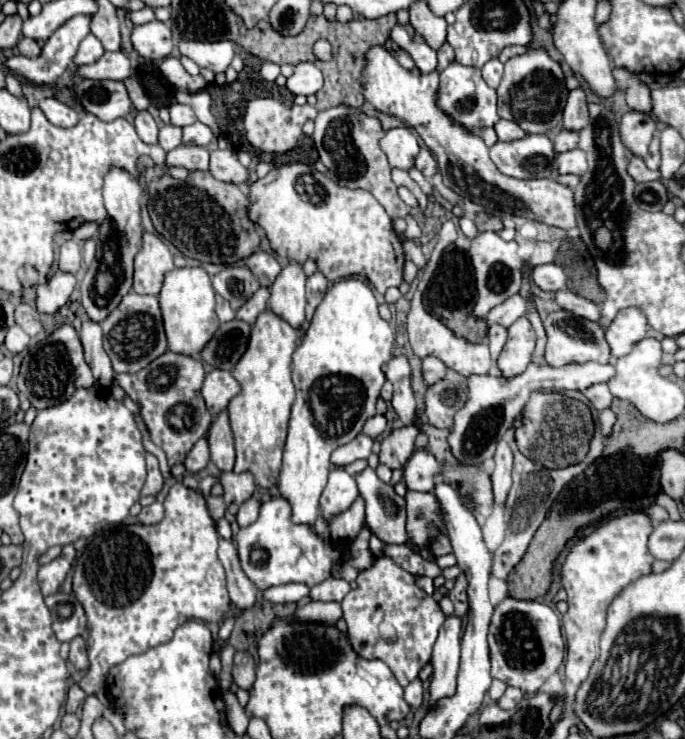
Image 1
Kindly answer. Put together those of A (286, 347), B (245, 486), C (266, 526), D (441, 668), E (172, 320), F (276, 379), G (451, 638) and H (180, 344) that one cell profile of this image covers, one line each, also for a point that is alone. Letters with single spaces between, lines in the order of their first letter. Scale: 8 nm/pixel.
A F
B
C
D G
E H

